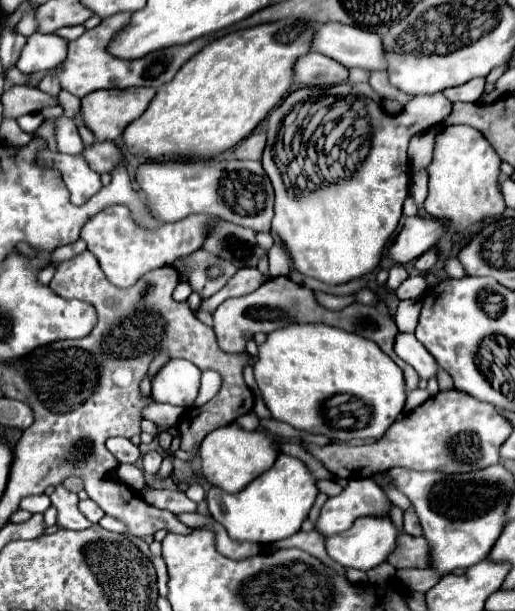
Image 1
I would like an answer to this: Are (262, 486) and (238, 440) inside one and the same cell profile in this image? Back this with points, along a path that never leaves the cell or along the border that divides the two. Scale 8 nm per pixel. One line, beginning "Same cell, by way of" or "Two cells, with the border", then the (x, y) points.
Two cells, with the border (218, 487), (230, 494), (239, 493), (251, 481), (254, 481), (259, 475), (270, 469), (270, 466), (273, 466), (280, 453)

